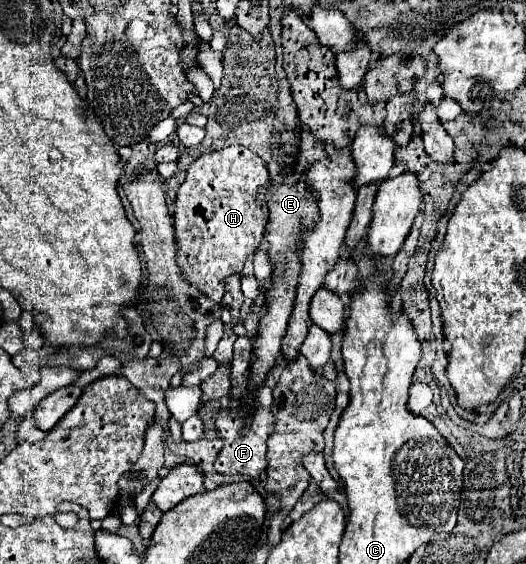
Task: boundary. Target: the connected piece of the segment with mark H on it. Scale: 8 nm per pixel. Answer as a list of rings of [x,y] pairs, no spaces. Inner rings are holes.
[[[231,145],[231,147],[197,157],[187,171],[185,183],[177,189],[177,201],[175,201],[175,207],[177,207],[175,209],[175,237],[179,245],[177,263],[183,275],[193,283],[193,287],[203,291],[215,303],[221,303],[225,295],[225,279],[231,273],[239,273],[243,269],[247,255],[255,253],[263,239],[267,213],[259,205],[257,195],[259,195],[259,187],[265,183],[269,183],[269,171],[263,159],[247,147]]]

